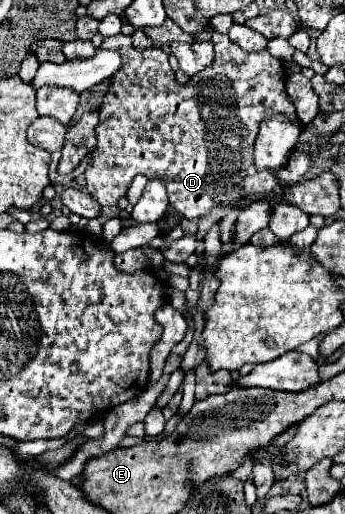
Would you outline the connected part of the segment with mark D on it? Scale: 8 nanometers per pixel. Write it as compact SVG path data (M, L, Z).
M213 31L211 41L215 45L213 65L197 73L197 77L191 77L187 85L179 85L171 65L167 65L167 53L163 53L161 49L149 47L137 51L133 47L133 39L123 33L103 39L101 49L119 51L123 65L111 77L109 91L99 107L99 125L95 131L97 145L91 153L87 169L83 171L87 191L101 205L117 205L117 201L125 197L135 175L145 175L147 179L163 179L171 207L185 219L201 219L213 207L243 205L243 199L257 195L259 199L275 203L271 205L269 229L281 243L285 243L291 239L291 235L303 231L309 225L309 215L283 199L283 189L271 175L271 171L259 171L255 167L253 143L259 123L269 115L285 115L297 121L295 107L285 93L287 73L281 61L271 57L267 51L247 53L231 43L227 35L217 31Z

